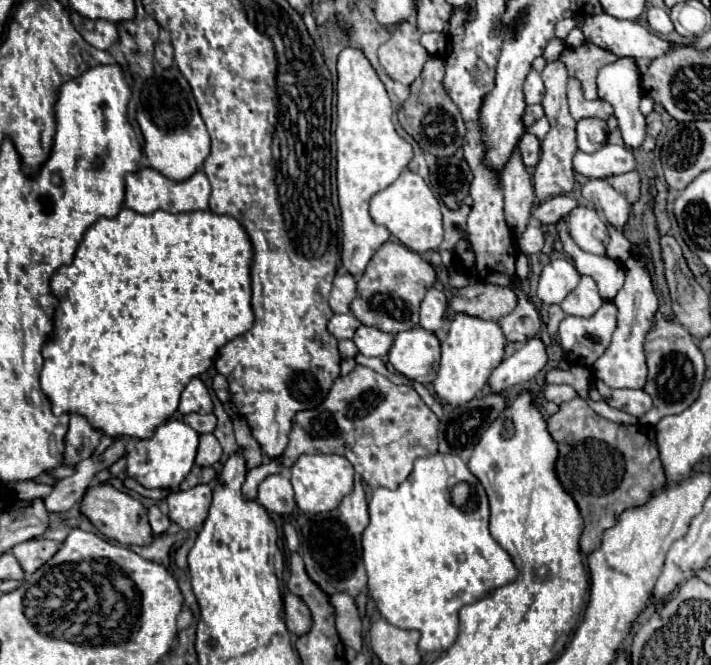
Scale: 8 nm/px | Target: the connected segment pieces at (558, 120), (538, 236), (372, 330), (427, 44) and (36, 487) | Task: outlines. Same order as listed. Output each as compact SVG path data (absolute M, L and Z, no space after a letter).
M552 61L546 65L546 69L540 73L546 93L542 99L542 107L546 111L546 117L550 121L550 131L542 141L542 157L540 163L536 165L534 172L534 187L536 194L536 203L544 199L546 195L565 194L573 190L575 184L575 171L572 167L572 157L578 151L576 145L576 119L570 117L568 105L566 105L566 83L568 75L566 69L560 61Z
M532 219L528 223L528 229L520 237L520 249L522 249L522 253L530 255L530 253L538 253L542 249L542 245L544 245L544 235L542 235L540 223Z
M360 325L352 337L352 341L356 343L358 351L366 357L384 357L394 341L394 335L390 333L382 333L376 327L366 327Z
M422 33L422 37L420 37L422 47L424 47L430 55L440 55L440 53L444 53L446 41L448 41L446 33Z
M20 481L20 483L14 483L12 491L16 493L18 499L34 499L34 497L44 499L50 493L50 485L42 485L34 481Z

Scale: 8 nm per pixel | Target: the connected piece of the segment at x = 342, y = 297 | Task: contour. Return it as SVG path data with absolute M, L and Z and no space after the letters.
M340 273L334 277L332 293L330 293L330 309L334 313L348 313L350 301L356 297L356 279L348 273Z

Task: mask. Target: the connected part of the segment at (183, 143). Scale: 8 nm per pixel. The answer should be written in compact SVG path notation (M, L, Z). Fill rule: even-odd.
M156 67L154 77L142 89L136 119L144 133L144 155L152 169L164 173L170 181L184 181L202 169L206 157L210 155L210 137L198 113L190 85L178 67Z

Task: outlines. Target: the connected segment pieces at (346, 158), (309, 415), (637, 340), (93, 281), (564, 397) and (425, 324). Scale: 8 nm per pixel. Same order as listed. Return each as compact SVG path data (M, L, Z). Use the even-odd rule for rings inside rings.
M344 49L338 55L338 85L336 85L336 95L338 95L338 125L336 125L336 143L338 143L338 157L336 177L338 189L338 203L340 203L340 221L343 233L342 239L342 265L348 273L352 273L354 277L360 277L368 265L368 261L372 259L372 255L378 251L378 247L382 243L386 243L390 239L390 233L386 227L376 225L368 213L368 203L372 199L374 193L386 189L388 185L392 185L398 175L402 173L402 169L406 169L408 161L412 159L412 147L410 143L406 143L394 129L392 123L392 103L390 97L382 85L382 81L378 79L376 71L372 69L372 65L368 63L368 59L364 57L364 53L360 49Z
M356 365L346 377L338 377L338 379L334 381L332 389L328 391L328 399L324 399L324 401L322 401L318 407L314 407L314 409L306 409L306 411L300 411L300 413L294 415L294 419L292 419L292 431L290 431L290 439L288 439L288 447L284 449L284 453L282 453L280 457L270 459L270 461L266 459L266 463L260 463L256 469L250 469L248 475L246 475L246 481L244 481L244 485L242 485L242 493L244 493L246 499L256 499L256 489L258 489L260 481L264 481L264 477L274 475L274 473L280 473L280 471L286 469L286 467L292 467L292 463L294 463L300 455L304 455L304 453L336 453L336 455L342 455L342 457L346 457L346 459L354 465L354 471L356 471L356 473L362 477L362 481L368 483L372 489L378 489L378 487L396 489L396 487L398 487L400 483L404 483L406 477L412 473L412 465L414 465L414 461L416 461L418 457L426 457L426 455L432 455L432 453L436 453L436 451L438 451L438 417L428 409L428 405L420 399L420 395L418 395L410 385L394 385L388 377L376 373L376 371L368 369L368 367Z
M630 257L624 263L624 267L626 267L626 283L614 299L614 305L618 307L618 325L616 325L616 331L612 335L612 341L610 341L608 349L594 363L594 369L596 369L594 377L604 381L608 387L642 389L644 383L646 383L646 373L648 373L642 341L644 341L648 329L652 327L652 315L658 309L658 297L654 293L654 287L652 287L650 275L646 271L644 259Z
M124 207L112 219L106 219L106 217L98 219L84 233L84 239L80 241L80 245L76 249L74 261L70 265L60 267L50 281L50 289L52 289L52 295L58 299L58 307L54 309L54 317L52 317L54 329L42 347L44 369L40 373L40 383L42 383L44 395L50 399L52 413L82 415L92 425L92 429L96 429L102 435L112 437L112 439L130 437L130 439L140 441L140 439L152 437L154 429L160 427L162 423L166 423L168 417L172 417L172 413L178 409L180 395L182 395L184 387L188 385L188 381L192 377L202 375L214 363L218 349L226 341L246 333L252 327L254 313L250 307L250 297L252 297L250 265L252 265L250 239L246 235L244 227L240 225L240 221L236 221L234 217L228 217L228 215L216 215L212 211L192 211L192 213L178 213L178 215L172 215L166 211L154 211L150 215L140 215L140 213Z
M547 384L544 389L544 397L556 405L564 403L564 401L570 401L577 396L576 391L568 384Z
M436 287L428 289L420 305L420 327L432 333L440 331L444 327L444 305L446 305L444 291Z

